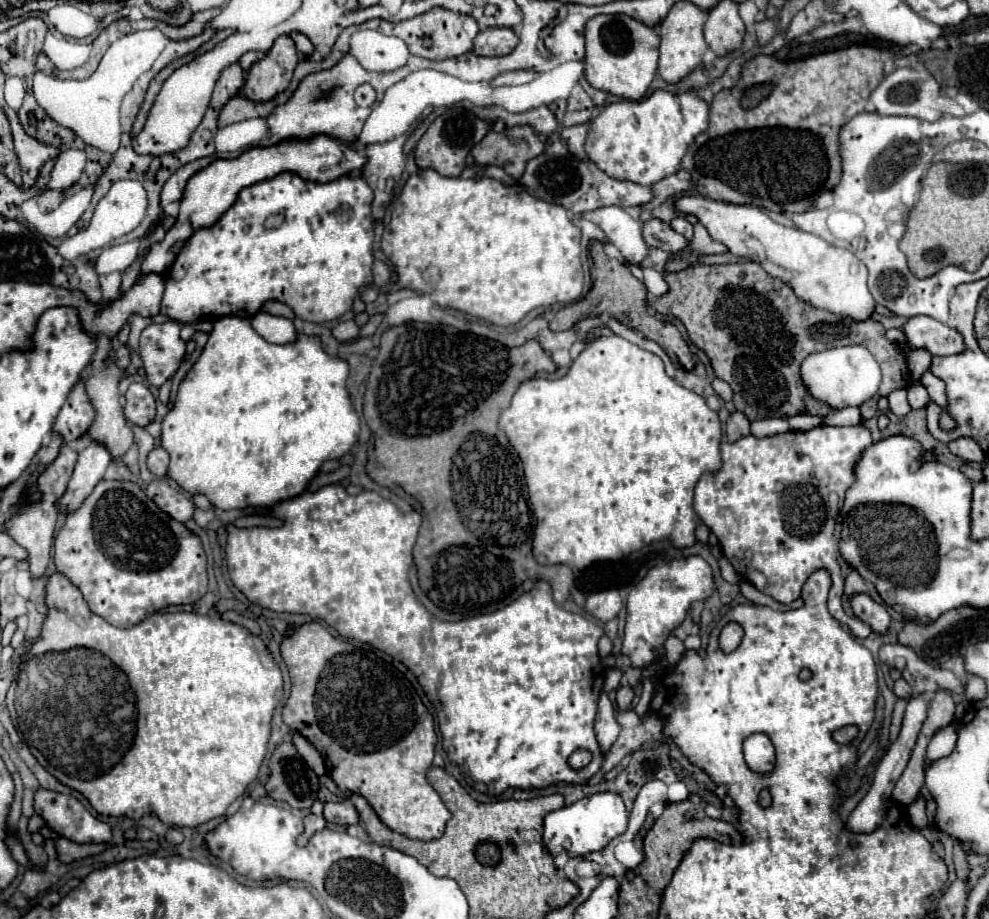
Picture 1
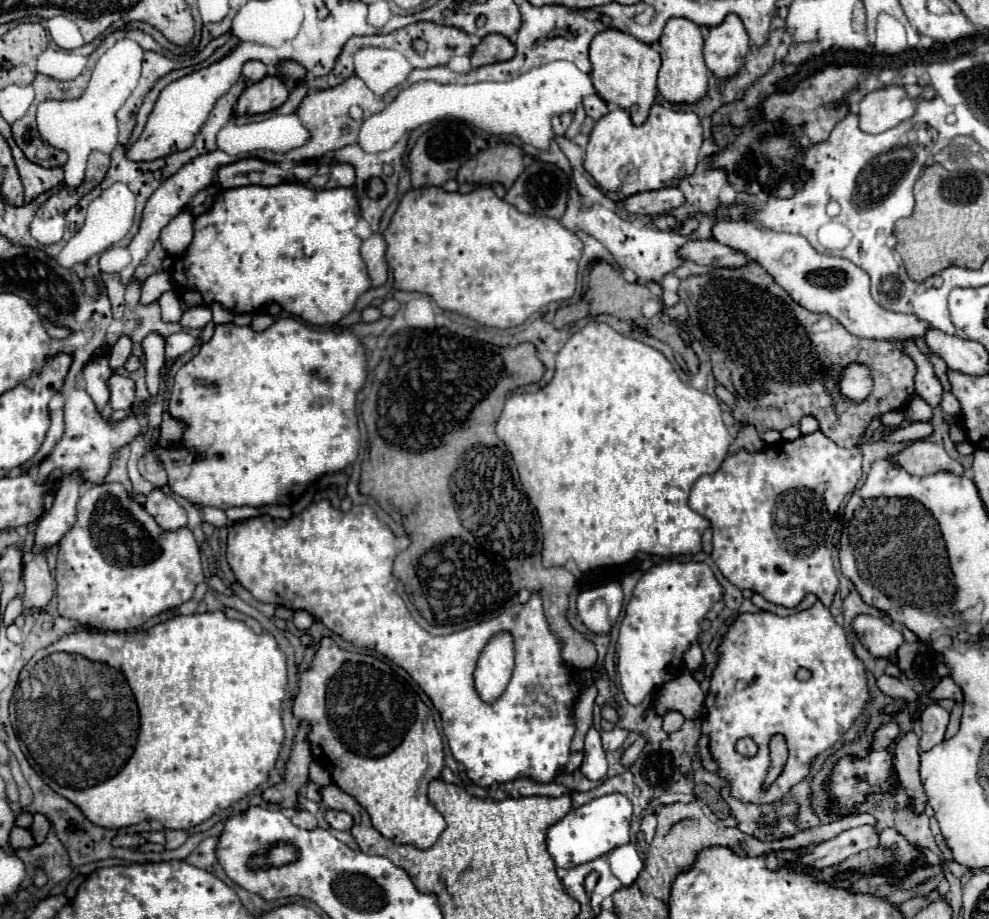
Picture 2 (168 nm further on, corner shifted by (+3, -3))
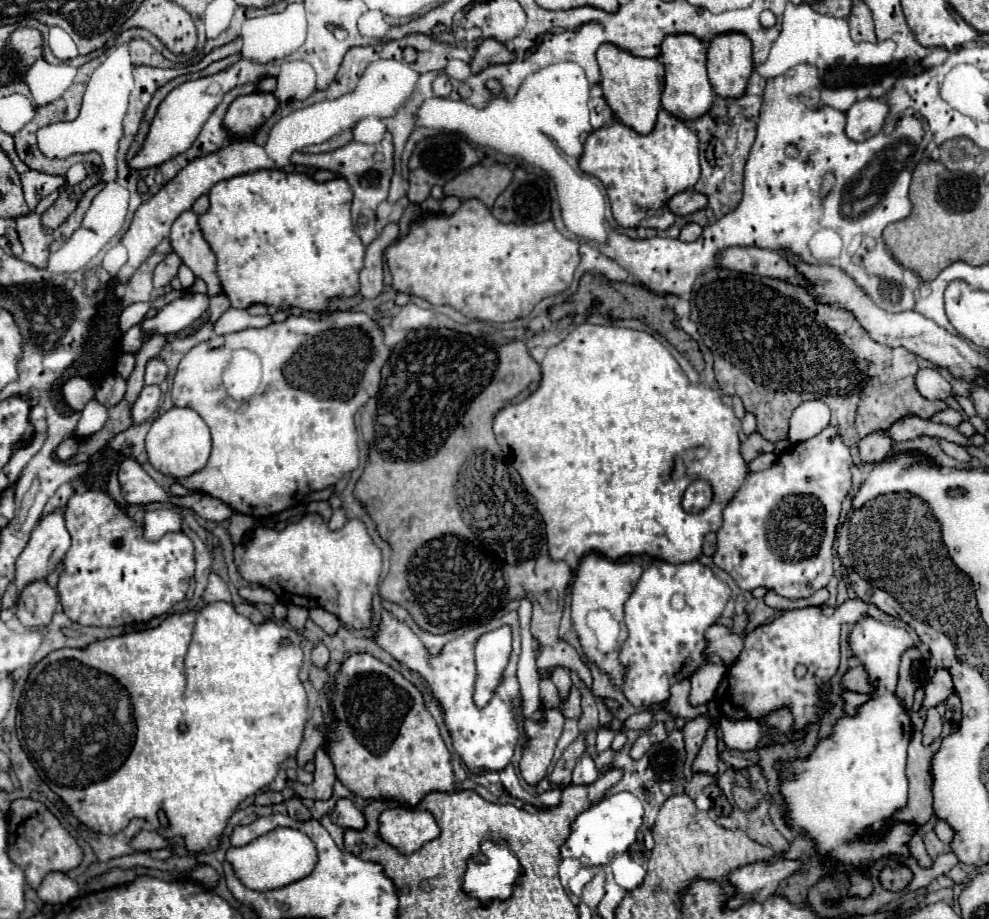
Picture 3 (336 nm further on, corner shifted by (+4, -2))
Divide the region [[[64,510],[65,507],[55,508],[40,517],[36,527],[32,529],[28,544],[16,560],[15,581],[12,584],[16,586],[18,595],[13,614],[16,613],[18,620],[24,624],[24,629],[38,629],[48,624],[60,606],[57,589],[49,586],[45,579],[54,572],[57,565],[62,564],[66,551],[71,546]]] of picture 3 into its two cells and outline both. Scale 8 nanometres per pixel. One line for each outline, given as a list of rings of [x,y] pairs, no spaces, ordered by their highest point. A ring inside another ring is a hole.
[[[59,507],[46,515],[42,515],[36,527],[32,529],[28,544],[16,560],[15,581],[12,584],[16,586],[18,594],[33,580],[46,579],[51,572],[54,572],[57,565],[62,564],[66,551],[71,546],[71,537],[68,529],[66,529],[64,510],[65,507]]]
[[[33,580],[17,595],[13,614],[24,624],[24,629],[38,629],[48,624],[60,606],[57,589],[43,580]]]

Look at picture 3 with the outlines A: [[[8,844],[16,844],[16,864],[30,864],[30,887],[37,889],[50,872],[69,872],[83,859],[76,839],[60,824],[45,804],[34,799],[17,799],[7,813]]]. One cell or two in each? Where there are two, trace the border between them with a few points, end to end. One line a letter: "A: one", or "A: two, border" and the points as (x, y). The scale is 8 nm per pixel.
A: one

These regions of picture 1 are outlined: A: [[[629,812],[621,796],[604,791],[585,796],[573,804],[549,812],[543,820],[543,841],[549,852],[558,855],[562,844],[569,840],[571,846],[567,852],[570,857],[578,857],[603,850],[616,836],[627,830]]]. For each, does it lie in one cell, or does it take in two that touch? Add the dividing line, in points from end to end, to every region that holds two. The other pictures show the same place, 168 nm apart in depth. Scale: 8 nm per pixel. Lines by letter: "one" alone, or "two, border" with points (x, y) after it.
A: one

